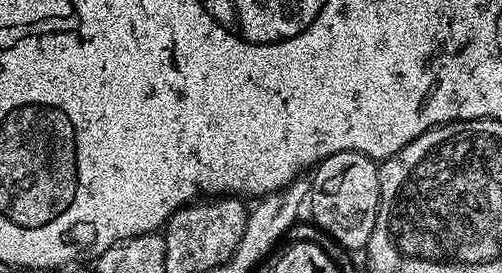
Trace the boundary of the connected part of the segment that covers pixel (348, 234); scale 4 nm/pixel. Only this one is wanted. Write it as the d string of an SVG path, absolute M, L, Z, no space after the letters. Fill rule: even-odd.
M335 152L317 163L312 174L307 210L313 213L318 228L326 230L343 249L364 251L365 245L371 240L371 232L375 232L375 216L379 216L381 189L378 163L359 152Z

